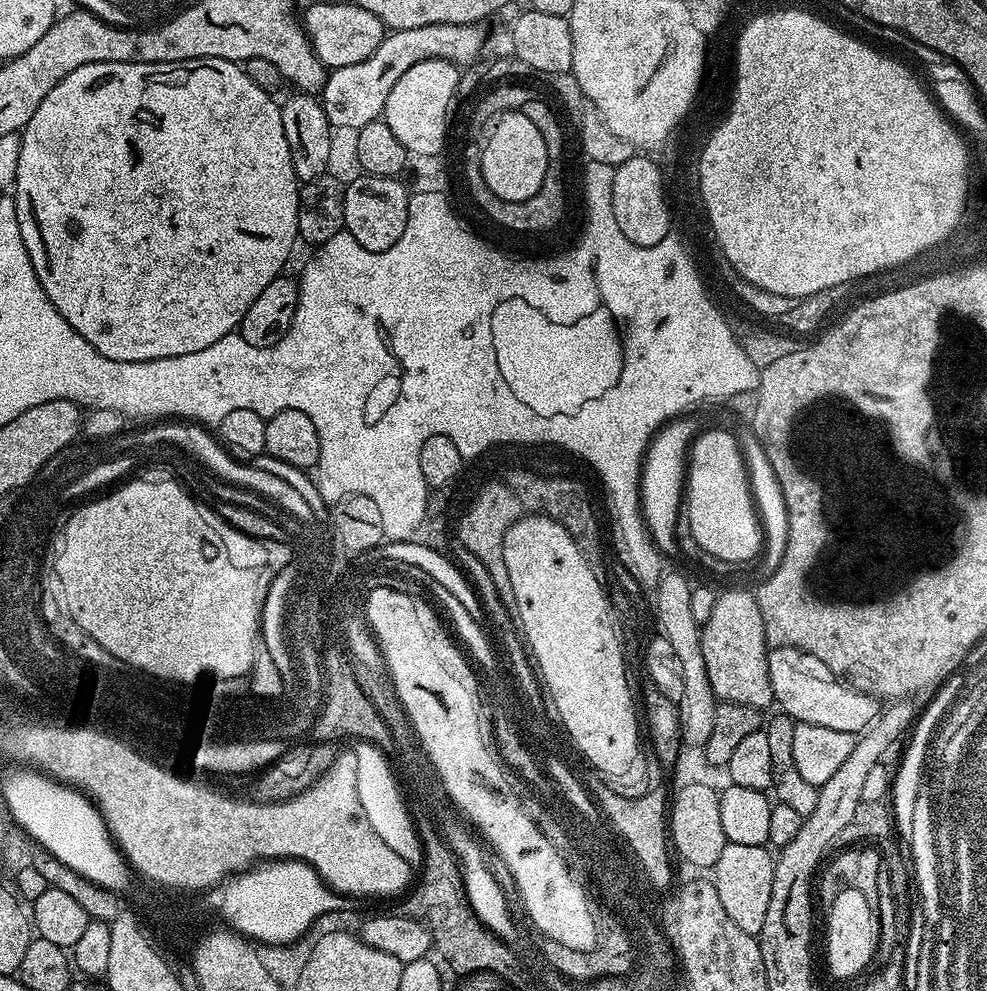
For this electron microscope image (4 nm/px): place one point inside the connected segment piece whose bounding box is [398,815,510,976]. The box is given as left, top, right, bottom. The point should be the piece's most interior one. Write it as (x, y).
(439, 899)

